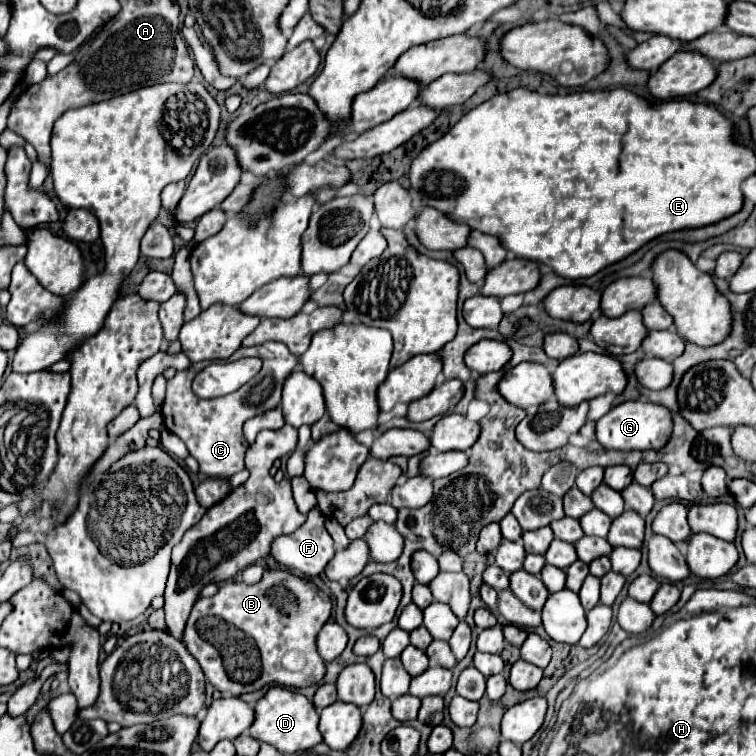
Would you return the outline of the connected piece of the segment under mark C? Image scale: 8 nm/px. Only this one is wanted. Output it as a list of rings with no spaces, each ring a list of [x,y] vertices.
[[[263,342],[259,346],[251,348],[239,348],[235,354],[229,356],[229,360],[239,360],[245,356],[257,356],[263,360],[263,368],[257,376],[251,378],[245,386],[241,386],[237,392],[227,394],[223,398],[213,398],[213,400],[199,400],[195,398],[191,390],[191,380],[205,368],[209,366],[207,362],[197,362],[191,364],[187,370],[177,372],[171,380],[167,380],[167,396],[161,408],[163,424],[169,432],[177,434],[189,454],[199,462],[199,472],[209,476],[209,478],[231,478],[235,472],[243,470],[243,456],[249,448],[245,436],[243,436],[243,424],[257,416],[261,408],[275,408],[281,402],[281,390],[287,374],[291,374],[297,366],[297,356],[293,356],[285,344],[281,342]]]

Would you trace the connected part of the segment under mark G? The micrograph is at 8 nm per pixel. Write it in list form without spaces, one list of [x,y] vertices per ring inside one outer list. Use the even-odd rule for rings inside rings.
[[[633,400],[611,408],[597,420],[597,442],[607,450],[657,450],[667,444],[673,430],[671,412],[659,404]]]

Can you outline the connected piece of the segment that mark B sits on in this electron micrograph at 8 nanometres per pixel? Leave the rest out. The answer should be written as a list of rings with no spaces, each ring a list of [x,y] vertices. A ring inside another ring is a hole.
[[[265,570],[257,584],[227,580],[215,596],[199,598],[187,620],[183,642],[219,692],[241,696],[269,684],[305,688],[321,682],[325,676],[325,662],[317,652],[315,640],[329,614],[329,596],[311,580],[287,570]],[[213,616],[225,620],[231,630],[225,632],[223,628],[223,632],[213,632],[217,630],[213,628]],[[235,628],[241,632],[233,632]]]

